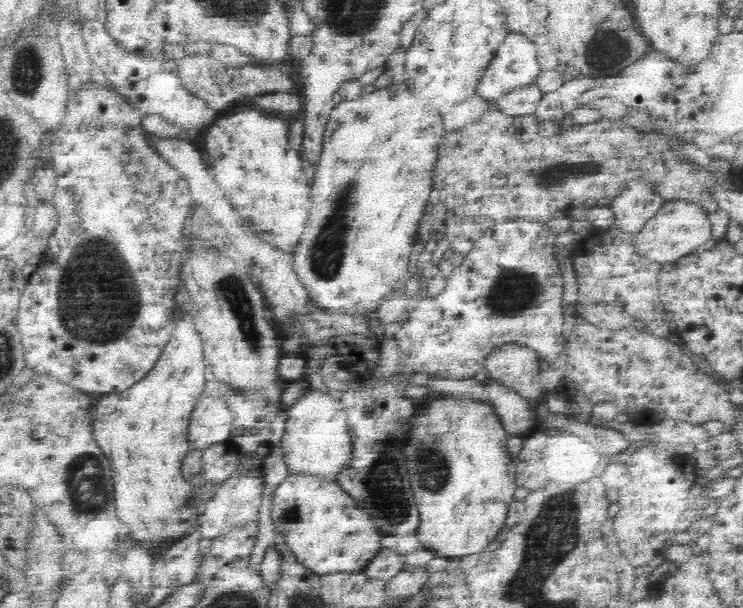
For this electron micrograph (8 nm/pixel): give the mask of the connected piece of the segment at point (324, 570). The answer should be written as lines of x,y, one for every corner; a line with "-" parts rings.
290,474
282,483
273,483
267,520
280,516
286,529
286,542
300,562
319,575
363,572
388,542
338,482
324,482
308,474

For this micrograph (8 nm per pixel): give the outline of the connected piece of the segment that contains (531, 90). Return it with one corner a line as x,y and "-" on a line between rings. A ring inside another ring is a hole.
535,84
518,86
499,96
493,106
506,116
522,117
535,112
541,94

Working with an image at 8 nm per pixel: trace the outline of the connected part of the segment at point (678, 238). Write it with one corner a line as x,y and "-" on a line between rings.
672,201
664,207
630,240
638,256
643,256
661,267
676,263
713,238
709,214
701,206
684,201

